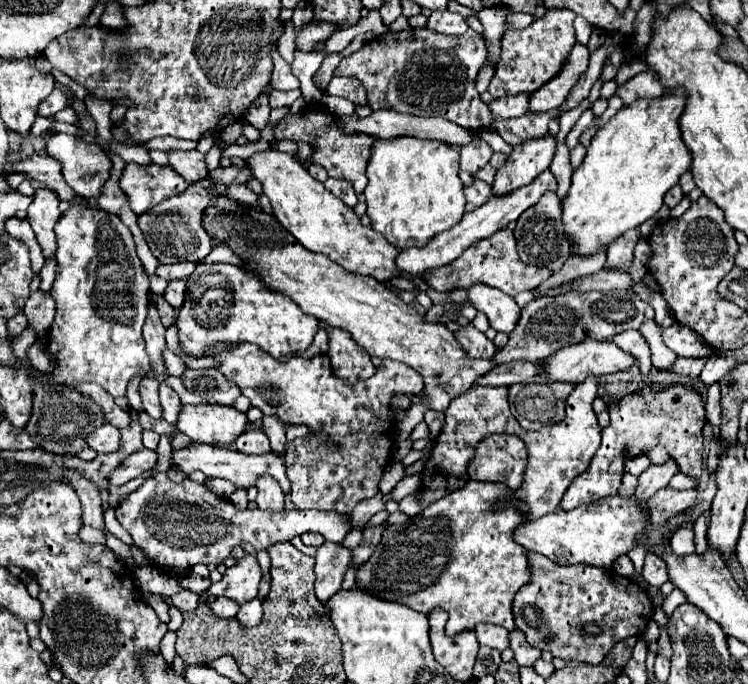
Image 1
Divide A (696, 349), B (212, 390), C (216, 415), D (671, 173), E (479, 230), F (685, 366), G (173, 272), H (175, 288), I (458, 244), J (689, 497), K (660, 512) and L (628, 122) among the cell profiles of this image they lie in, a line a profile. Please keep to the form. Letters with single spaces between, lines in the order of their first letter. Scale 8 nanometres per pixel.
A
B
C
D L
E I
F
G
H
J K

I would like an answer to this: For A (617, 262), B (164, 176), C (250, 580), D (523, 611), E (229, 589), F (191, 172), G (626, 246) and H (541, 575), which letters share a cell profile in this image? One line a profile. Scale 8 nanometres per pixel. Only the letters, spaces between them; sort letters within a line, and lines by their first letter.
A G
B
C E
D H
F

